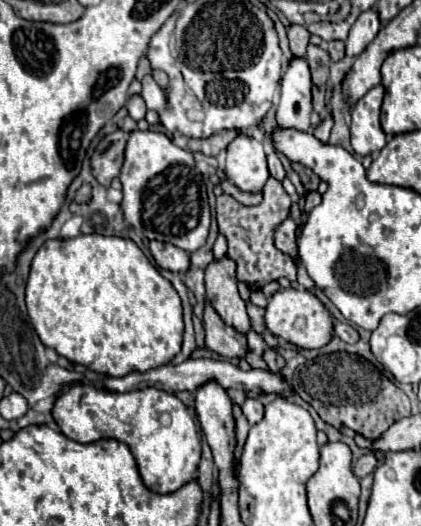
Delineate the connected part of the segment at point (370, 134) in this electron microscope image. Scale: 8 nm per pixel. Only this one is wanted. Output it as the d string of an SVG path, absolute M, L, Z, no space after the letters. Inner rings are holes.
M377 85L367 91L351 111L351 145L359 157L379 153L387 143L379 123L383 95L385 87Z

